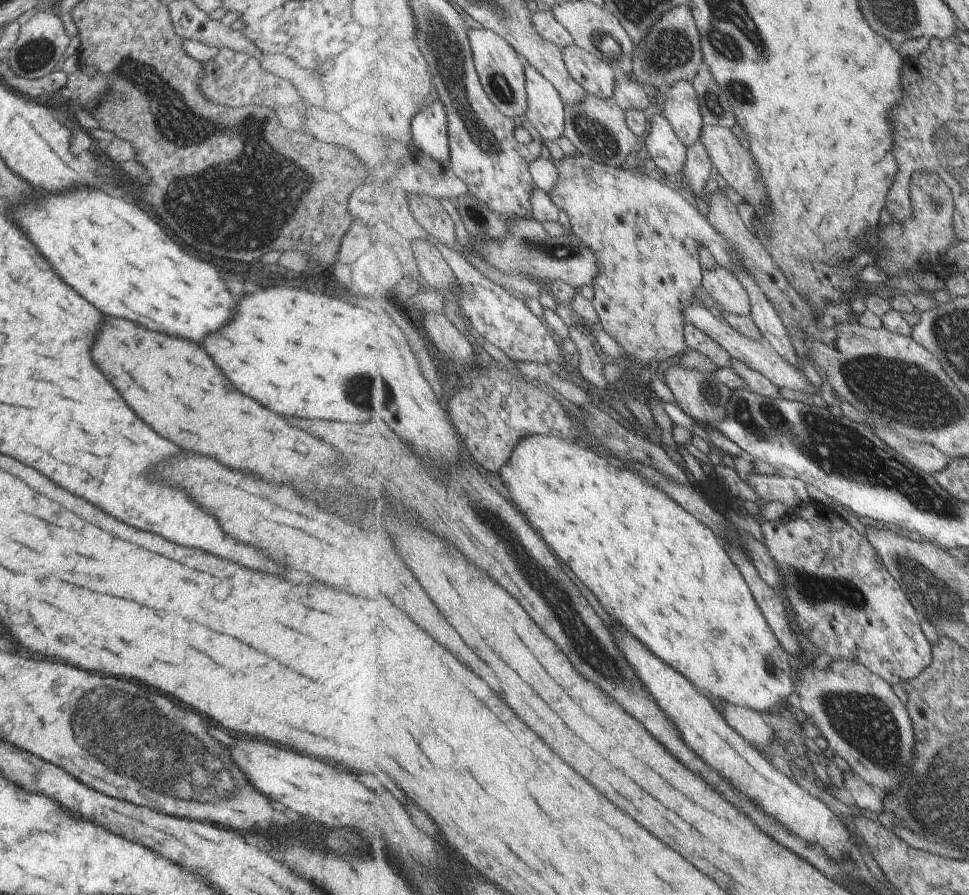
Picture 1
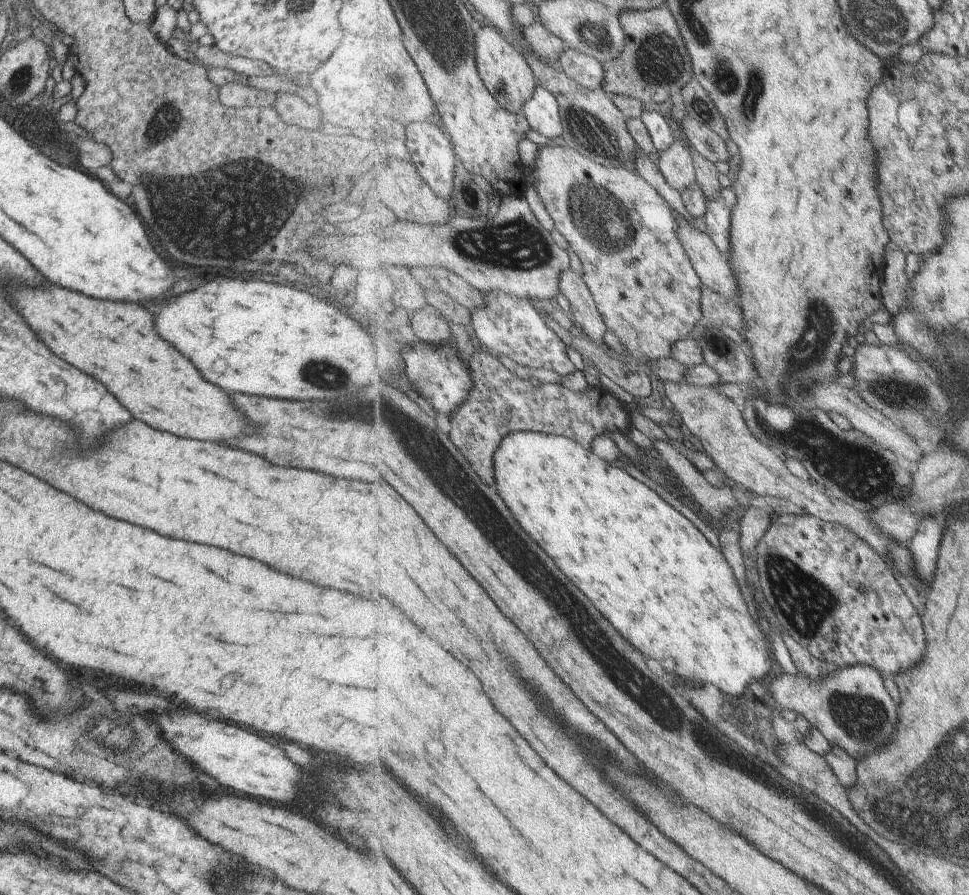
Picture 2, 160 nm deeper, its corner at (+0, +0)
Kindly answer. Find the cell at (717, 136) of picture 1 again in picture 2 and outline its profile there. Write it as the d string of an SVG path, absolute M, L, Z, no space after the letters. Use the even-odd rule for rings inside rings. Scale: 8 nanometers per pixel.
M686 116L682 120L682 126L686 130L686 136L705 158L708 158L711 162L728 162L727 158L727 146L725 146L723 138L717 136L715 130L711 130L707 124Z

